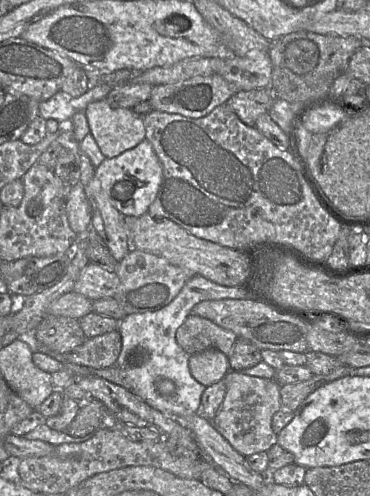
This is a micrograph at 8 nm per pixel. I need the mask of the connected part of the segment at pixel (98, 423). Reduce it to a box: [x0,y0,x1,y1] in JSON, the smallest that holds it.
[64,399,118,437]

